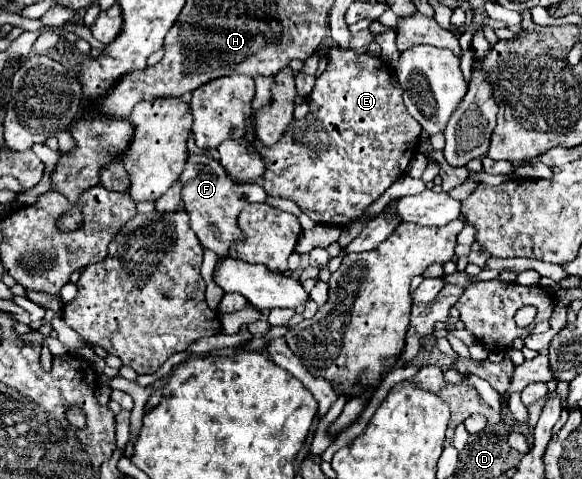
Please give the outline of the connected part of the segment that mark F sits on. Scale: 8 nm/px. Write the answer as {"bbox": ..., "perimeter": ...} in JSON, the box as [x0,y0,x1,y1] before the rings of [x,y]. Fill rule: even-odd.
{"bbox":[179,155,265,257],"perimeter":[[[189,155],[187,163],[185,163],[185,171],[179,177],[183,181],[183,203],[185,203],[185,211],[191,217],[191,229],[195,231],[197,239],[201,241],[201,245],[205,249],[211,249],[217,257],[229,257],[229,249],[231,245],[235,245],[235,241],[239,241],[239,237],[243,237],[243,233],[239,233],[239,225],[237,225],[237,215],[239,211],[245,207],[245,203],[251,201],[265,201],[265,191],[259,189],[259,185],[255,183],[247,183],[247,189],[237,185],[235,181],[231,181],[225,173],[225,169],[211,157],[207,155]],[[211,225],[215,225],[219,229],[219,233],[211,233]]]}

